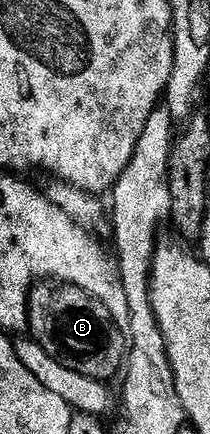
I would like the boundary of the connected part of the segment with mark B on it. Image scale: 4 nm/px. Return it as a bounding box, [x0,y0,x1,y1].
[26,280,128,382]

